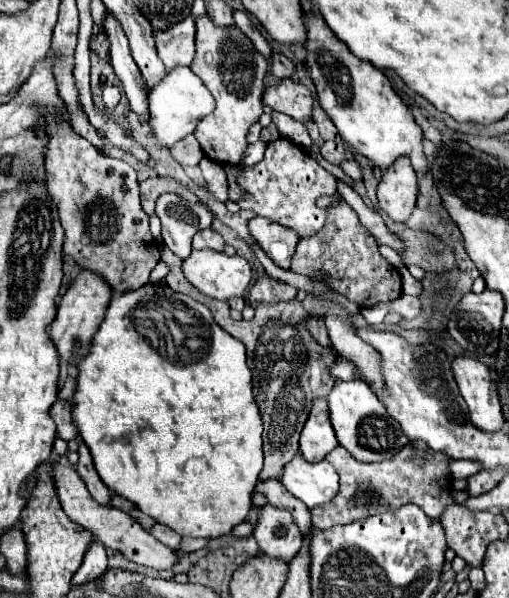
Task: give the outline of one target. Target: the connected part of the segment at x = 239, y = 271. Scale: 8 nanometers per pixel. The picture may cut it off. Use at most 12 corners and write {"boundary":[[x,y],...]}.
{"boundary":[[192,251],[186,279],[220,301],[244,297],[252,267],[240,255]]}

